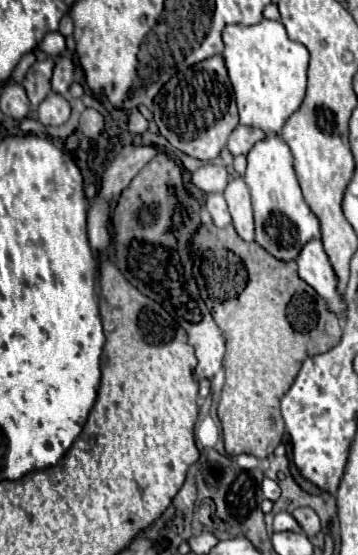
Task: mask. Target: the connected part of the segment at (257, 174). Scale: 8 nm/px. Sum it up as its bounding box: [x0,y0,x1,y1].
[245,133,321,263]

